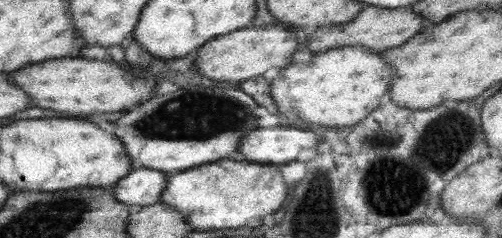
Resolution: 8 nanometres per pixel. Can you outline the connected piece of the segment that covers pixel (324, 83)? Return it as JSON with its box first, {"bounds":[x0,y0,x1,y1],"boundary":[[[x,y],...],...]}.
{"bounds":[272,46,391,128],"boundary":[[[346,46],[311,56],[307,63],[280,69],[272,80],[272,101],[278,115],[293,112],[298,119],[323,128],[350,127],[375,110],[380,97],[390,89],[391,65],[366,47]]]}

